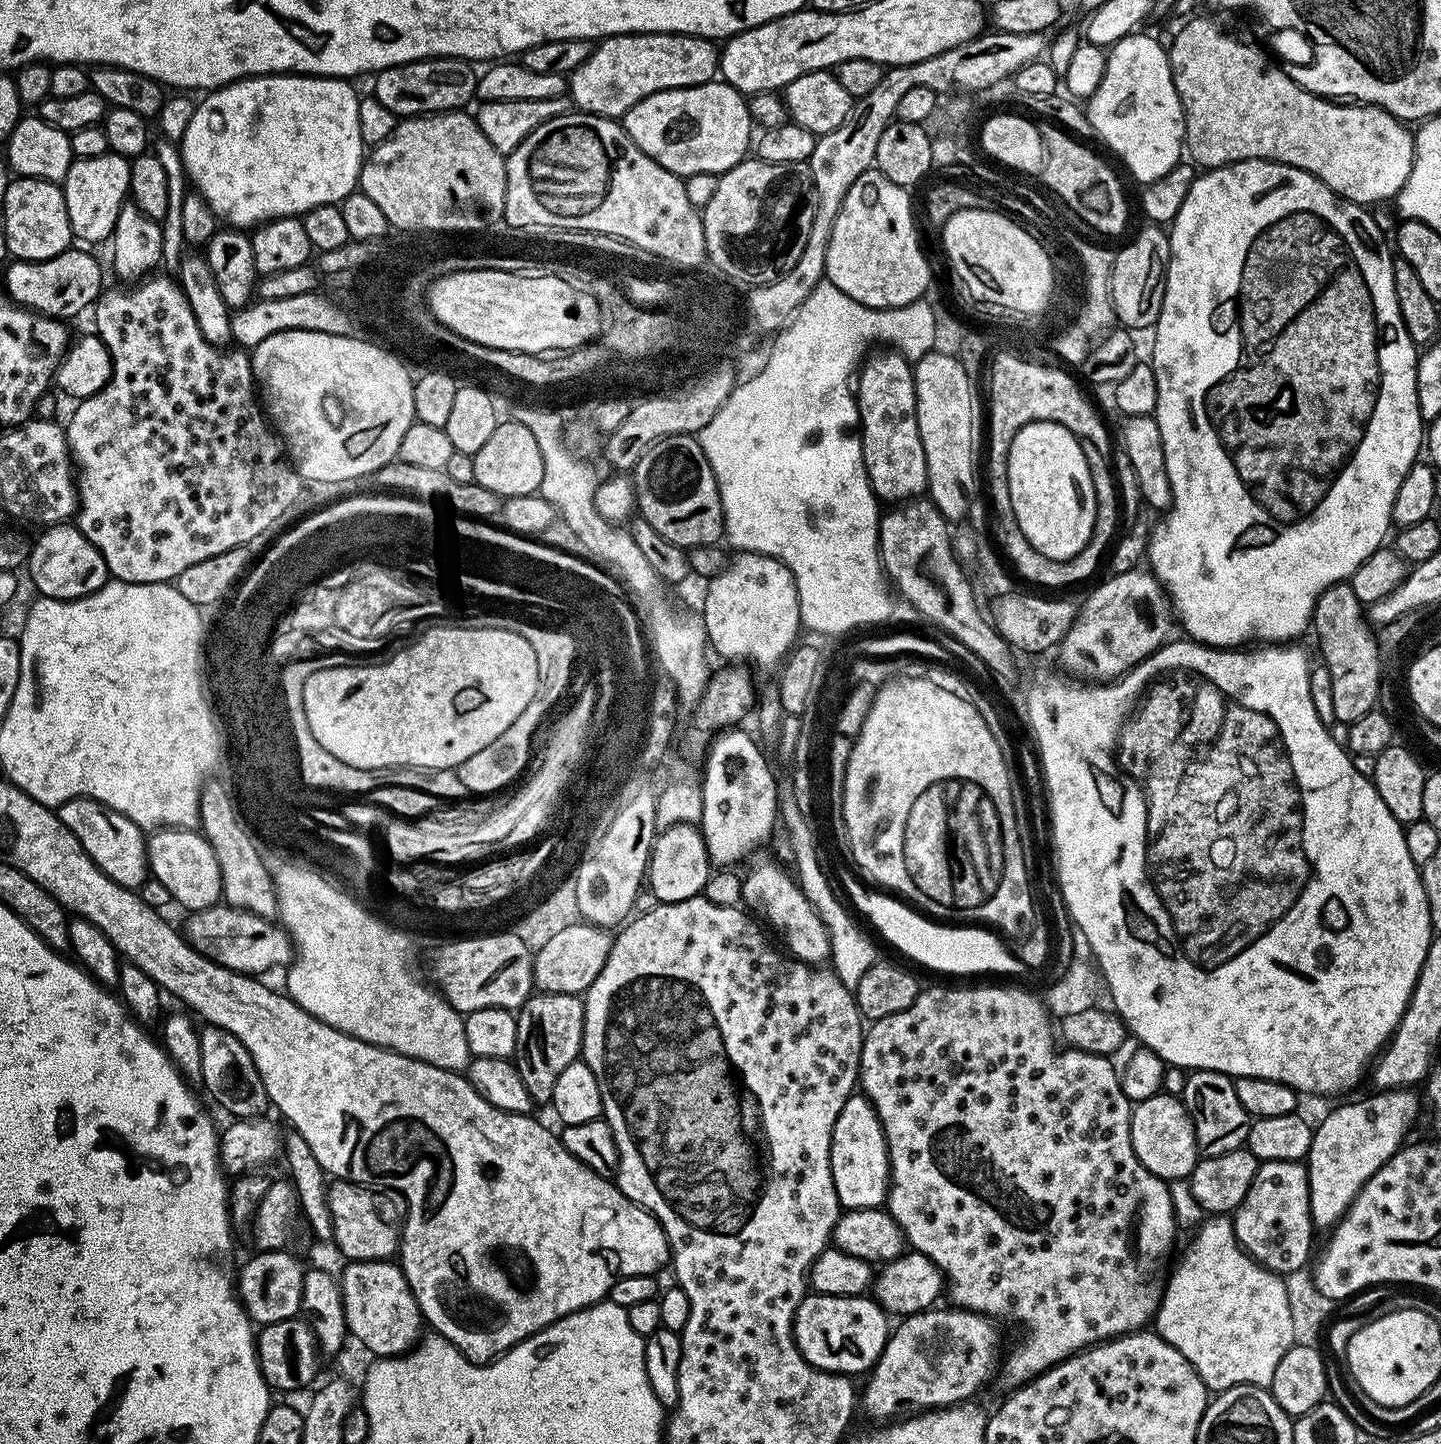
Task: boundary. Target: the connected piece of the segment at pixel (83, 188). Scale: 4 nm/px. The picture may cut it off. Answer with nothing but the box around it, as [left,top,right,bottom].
[62,152,130,245]

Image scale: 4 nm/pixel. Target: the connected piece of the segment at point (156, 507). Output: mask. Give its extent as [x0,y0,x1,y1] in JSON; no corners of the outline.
[66,275,302,584]

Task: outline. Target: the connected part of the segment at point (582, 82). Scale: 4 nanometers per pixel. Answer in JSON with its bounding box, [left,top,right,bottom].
[567,32,720,118]

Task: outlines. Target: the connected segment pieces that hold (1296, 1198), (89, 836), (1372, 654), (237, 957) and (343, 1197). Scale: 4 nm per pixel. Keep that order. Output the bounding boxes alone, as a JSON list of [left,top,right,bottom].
[[1232,1161,1313,1274],[58,796,149,890],[1312,583,1382,725],[182,902,292,977],[327,1179,402,1261]]

